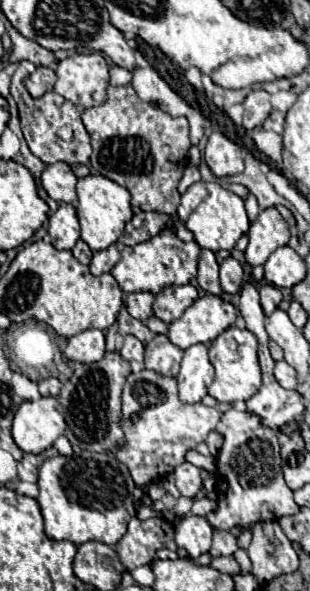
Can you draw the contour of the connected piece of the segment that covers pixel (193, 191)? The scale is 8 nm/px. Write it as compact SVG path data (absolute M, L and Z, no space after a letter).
M197 181L197 183L193 183L181 195L177 215L179 215L181 223L189 231L193 231L195 241L199 243L199 247L211 249L211 251L219 251L219 249L231 251L237 245L239 237L249 231L249 219L247 219L245 205L243 205L241 197L237 197L235 193L223 189L215 181Z

